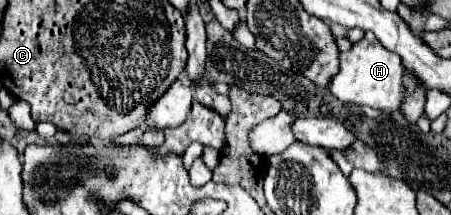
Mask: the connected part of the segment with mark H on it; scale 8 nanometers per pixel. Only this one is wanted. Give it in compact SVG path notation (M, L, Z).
M366 32L366 36L358 44L354 44L350 52L340 54L340 72L332 78L328 88L342 102L366 104L382 112L396 112L400 110L400 104L406 96L406 90L402 86L402 74L402 58L396 52L386 50L372 32Z

